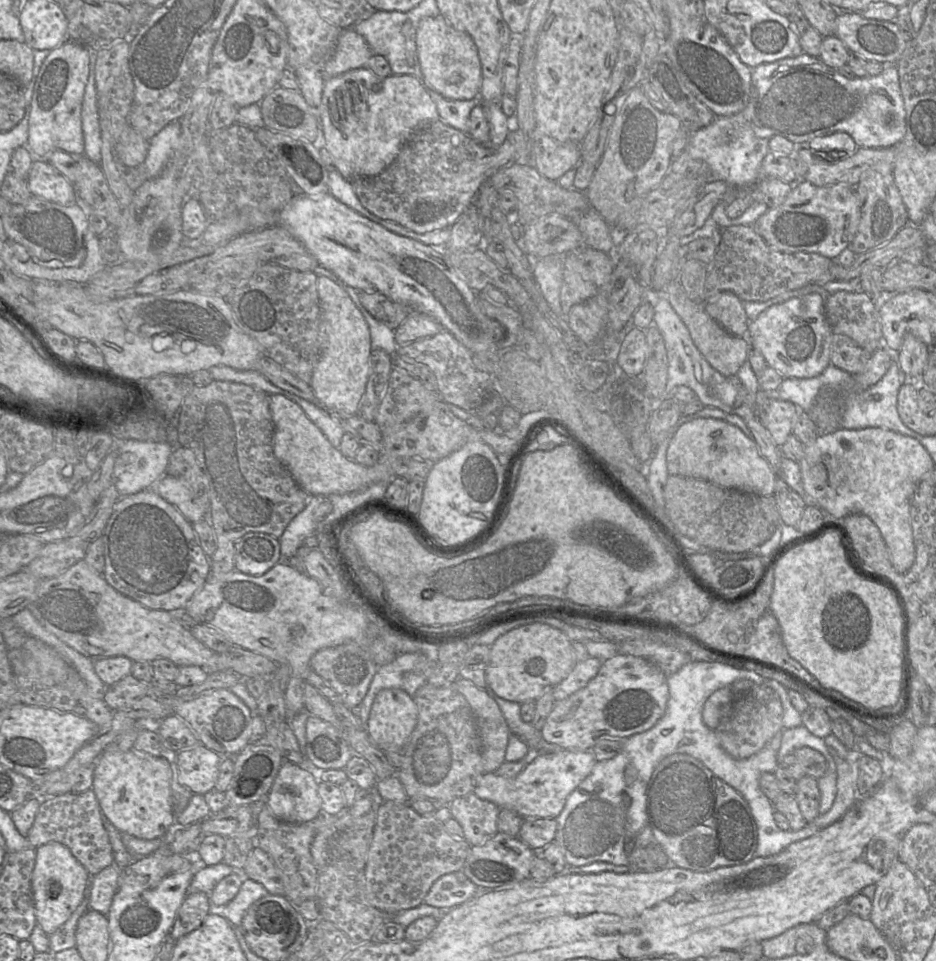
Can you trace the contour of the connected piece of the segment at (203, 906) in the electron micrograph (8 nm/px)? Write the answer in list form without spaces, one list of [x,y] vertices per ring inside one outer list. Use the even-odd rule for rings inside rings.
[[[204,892],[187,894],[177,911],[170,935],[176,941],[199,928],[209,914],[209,896]]]

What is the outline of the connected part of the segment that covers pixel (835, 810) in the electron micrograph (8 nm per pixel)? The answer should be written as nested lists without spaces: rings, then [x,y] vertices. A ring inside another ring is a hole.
[[[852,751],[847,759],[834,758],[837,765],[837,793],[835,800],[825,814],[818,815],[811,823],[824,829],[841,819],[857,801],[858,760]]]

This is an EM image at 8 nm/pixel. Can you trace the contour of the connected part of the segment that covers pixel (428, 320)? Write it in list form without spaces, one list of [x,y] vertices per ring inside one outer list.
[[[411,311],[394,330],[394,340],[398,346],[402,346],[434,336],[443,330],[442,325],[434,318],[417,311]]]

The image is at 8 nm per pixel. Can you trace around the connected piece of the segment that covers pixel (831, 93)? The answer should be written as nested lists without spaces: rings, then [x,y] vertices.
[[[801,53],[796,57],[783,58],[771,63],[762,63],[751,69],[751,93],[746,107],[733,115],[715,117],[713,121],[689,135],[685,149],[693,158],[704,162],[705,168],[709,171],[713,179],[722,180],[733,188],[753,188],[756,181],[761,176],[761,164],[769,152],[769,140],[780,135],[793,142],[794,144],[808,143],[815,137],[829,135],[835,132],[845,132],[852,137],[858,148],[888,148],[898,144],[905,136],[905,108],[901,95],[897,65],[894,63],[883,63],[882,71],[875,76],[847,78],[841,75],[837,69],[826,65],[819,57]]]

